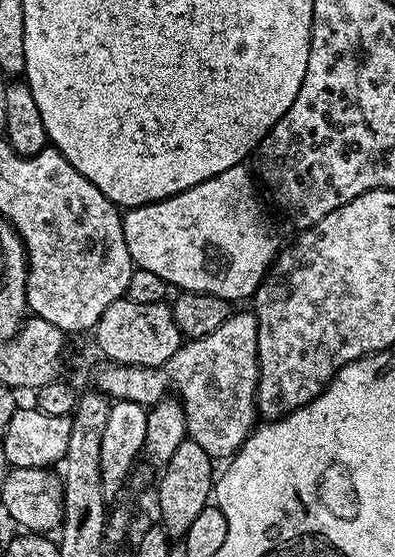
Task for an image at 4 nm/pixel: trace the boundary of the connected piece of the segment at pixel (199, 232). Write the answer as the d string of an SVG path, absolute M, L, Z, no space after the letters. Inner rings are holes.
M244 164L233 165L174 197L130 208L123 220L134 266L155 271L177 291L210 293L230 303L252 298L265 280L279 244L265 226L254 174L245 168Z

